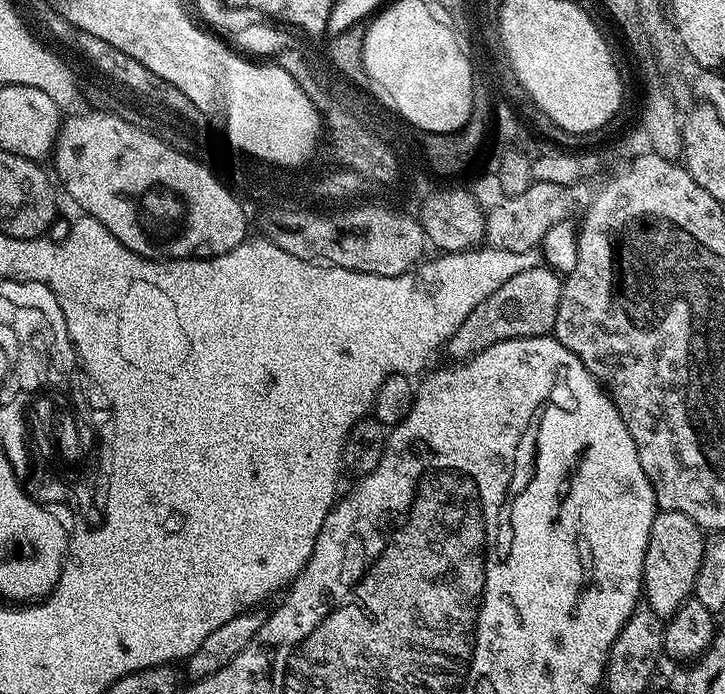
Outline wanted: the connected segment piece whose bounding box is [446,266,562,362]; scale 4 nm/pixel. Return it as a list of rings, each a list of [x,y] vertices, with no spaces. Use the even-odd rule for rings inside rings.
[[[537,266],[522,270],[522,274],[514,274],[514,278],[498,286],[498,290],[494,290],[486,302],[478,302],[478,306],[470,310],[466,322],[462,322],[462,326],[458,326],[448,340],[446,352],[452,355],[453,361],[463,362],[503,340],[549,335],[558,318],[561,289],[561,277],[547,266]]]

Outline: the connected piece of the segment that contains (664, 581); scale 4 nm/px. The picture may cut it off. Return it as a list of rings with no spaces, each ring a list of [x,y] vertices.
[[[657,511],[650,526],[650,542],[644,559],[643,599],[661,618],[673,616],[695,593],[698,566],[702,566],[705,529],[699,528],[686,514]]]

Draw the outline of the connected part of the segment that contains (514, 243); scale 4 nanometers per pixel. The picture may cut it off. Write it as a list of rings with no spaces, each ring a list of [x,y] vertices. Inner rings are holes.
[[[478,175],[476,185],[471,185],[472,197],[484,212],[484,234],[487,243],[494,248],[505,248],[511,252],[533,251],[543,240],[546,230],[552,224],[565,219],[565,185],[546,182],[533,182],[522,194],[511,196],[502,190],[499,176]]]

